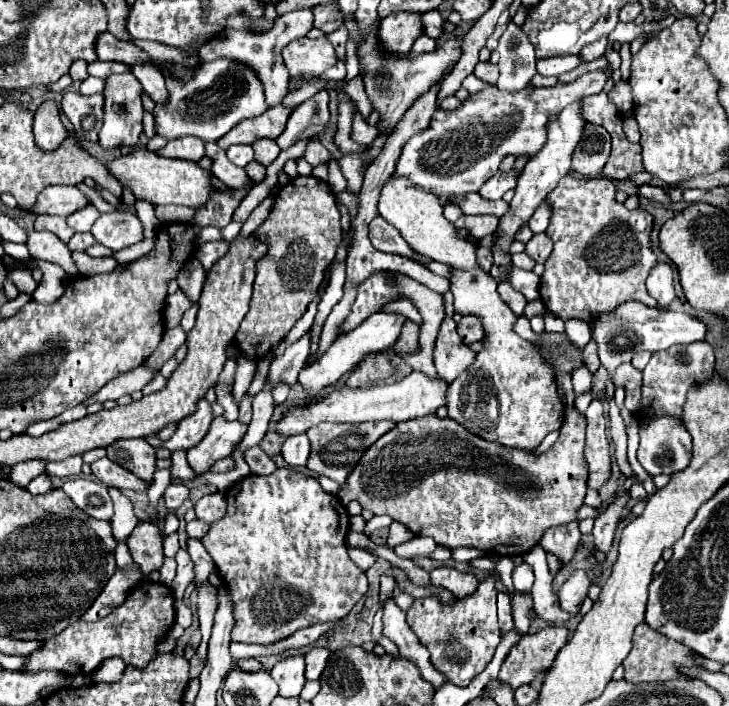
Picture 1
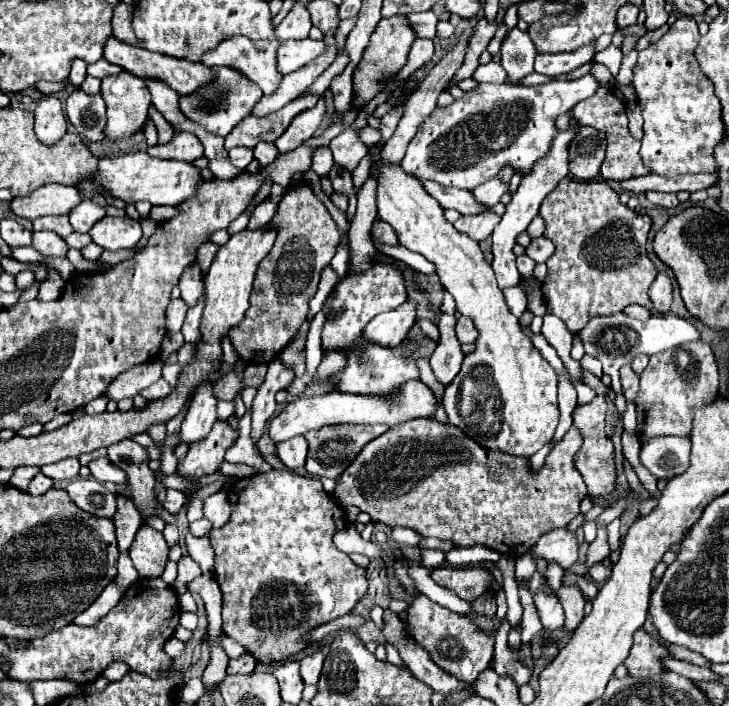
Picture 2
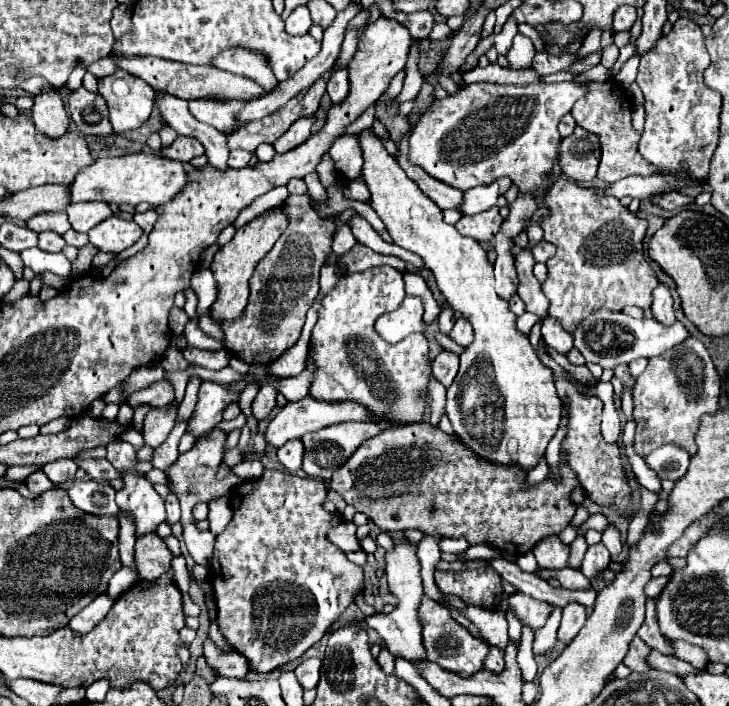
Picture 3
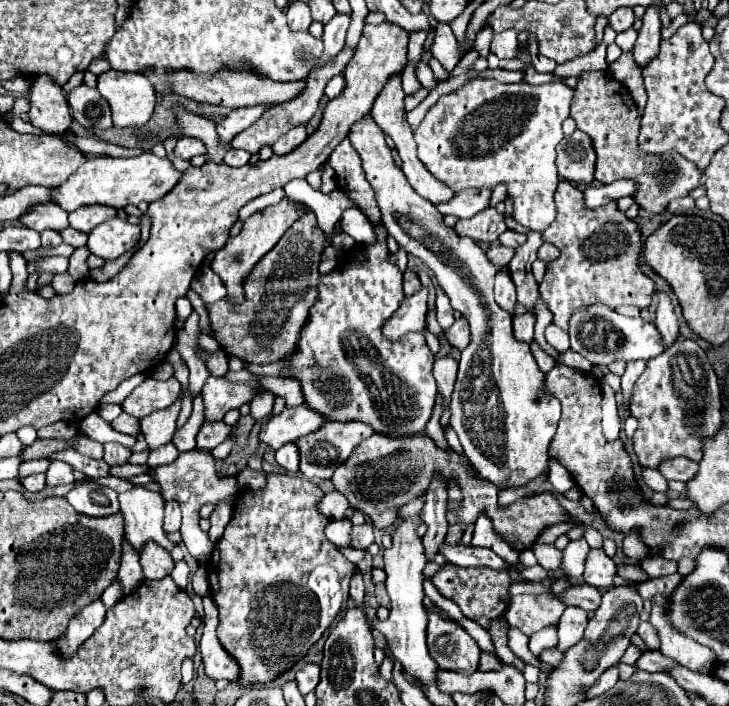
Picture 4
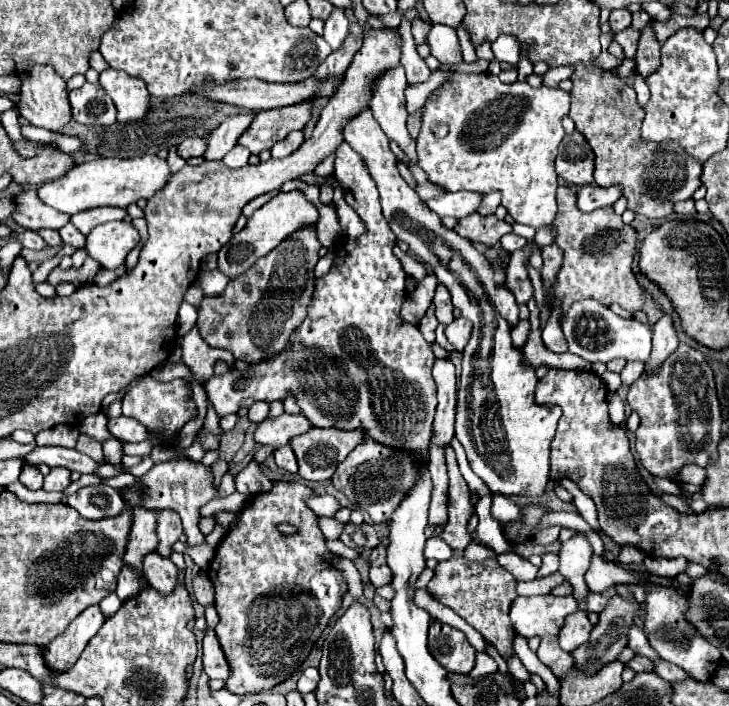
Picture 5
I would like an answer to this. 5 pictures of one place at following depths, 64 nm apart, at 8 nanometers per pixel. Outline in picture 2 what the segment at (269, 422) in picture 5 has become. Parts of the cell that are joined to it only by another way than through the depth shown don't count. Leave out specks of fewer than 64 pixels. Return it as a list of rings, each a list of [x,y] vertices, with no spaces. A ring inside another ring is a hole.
[[[420,380],[406,382],[400,394],[384,398],[384,396],[354,396],[354,394],[340,394],[340,392],[330,392],[324,396],[300,396],[292,402],[286,404],[286,408],[272,418],[268,436],[272,438],[274,444],[290,440],[294,436],[304,436],[308,430],[316,430],[320,426],[330,426],[330,424],[402,424],[412,418],[430,418],[436,412],[436,398],[432,390],[422,384]]]

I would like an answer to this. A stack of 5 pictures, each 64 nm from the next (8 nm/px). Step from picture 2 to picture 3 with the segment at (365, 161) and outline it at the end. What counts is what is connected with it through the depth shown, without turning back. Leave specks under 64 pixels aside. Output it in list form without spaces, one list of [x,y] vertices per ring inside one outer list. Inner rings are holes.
[[[363,177],[350,182],[344,189],[344,194],[346,197],[355,200],[358,200],[360,195],[364,195],[364,202],[369,201],[371,198],[371,194],[363,180]]]

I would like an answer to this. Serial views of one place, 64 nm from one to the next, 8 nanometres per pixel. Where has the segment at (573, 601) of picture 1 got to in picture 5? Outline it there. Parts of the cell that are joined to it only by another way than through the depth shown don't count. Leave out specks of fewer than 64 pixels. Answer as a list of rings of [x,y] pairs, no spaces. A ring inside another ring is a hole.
[[[578,610],[566,618],[566,624],[560,632],[560,648],[566,652],[572,652],[580,645],[589,641],[589,632],[592,624],[588,620],[588,614]]]

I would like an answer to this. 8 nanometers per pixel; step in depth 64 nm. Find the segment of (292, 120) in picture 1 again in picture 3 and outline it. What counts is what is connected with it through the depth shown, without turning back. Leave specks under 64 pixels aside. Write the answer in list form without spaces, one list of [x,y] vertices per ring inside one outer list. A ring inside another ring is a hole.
[[[310,116],[310,118],[300,118],[298,122],[294,122],[294,126],[292,126],[284,136],[280,136],[280,140],[276,140],[276,142],[272,144],[274,150],[280,152],[280,154],[284,154],[284,152],[288,152],[288,150],[292,150],[292,148],[304,144],[304,140],[308,140],[310,134],[312,134],[312,132],[310,132],[312,124],[314,124],[314,116]]]

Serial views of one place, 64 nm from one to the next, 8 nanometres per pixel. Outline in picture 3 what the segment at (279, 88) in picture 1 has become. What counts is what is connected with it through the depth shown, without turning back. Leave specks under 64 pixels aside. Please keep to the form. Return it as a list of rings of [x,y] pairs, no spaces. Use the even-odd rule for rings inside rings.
[[[296,6],[292,14],[286,18],[286,32],[292,36],[306,34],[310,26],[312,26],[312,20],[310,20],[310,10],[306,6]],[[236,48],[224,50],[220,56],[214,58],[212,66],[220,68],[220,70],[228,70],[232,74],[252,78],[254,82],[258,82],[266,90],[272,90],[272,86],[276,86],[276,82],[278,82],[272,76],[272,70],[268,68],[268,62],[264,60],[264,56],[252,54],[246,50],[236,50]]]

